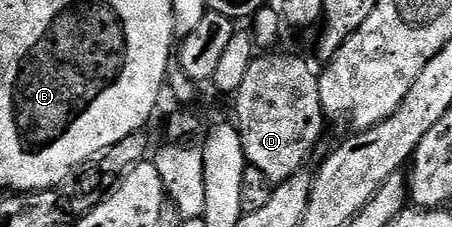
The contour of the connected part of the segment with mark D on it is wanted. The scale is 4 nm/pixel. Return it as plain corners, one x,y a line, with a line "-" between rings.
260,53
249,64
245,81
233,95
235,117
244,144
247,165
257,168
272,184
289,180
304,169
319,137
325,115
321,104
319,74
295,54

